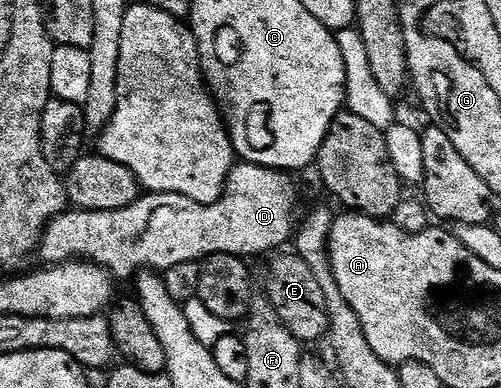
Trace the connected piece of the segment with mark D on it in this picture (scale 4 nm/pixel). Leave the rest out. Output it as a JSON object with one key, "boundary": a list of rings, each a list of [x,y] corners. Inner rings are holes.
{"boundary":[[[238,163],[228,175],[222,197],[216,203],[201,205],[184,195],[147,192],[128,207],[119,210],[67,211],[59,217],[53,217],[42,232],[40,254],[42,253],[46,260],[43,262],[47,266],[60,265],[63,261],[75,259],[93,261],[114,279],[130,276],[133,278],[143,271],[163,271],[178,263],[198,263],[217,253],[227,253],[243,259],[258,257],[261,253],[273,254],[281,250],[281,245],[285,241],[287,244],[296,232],[294,204],[298,201],[298,189],[290,177],[293,176],[281,169],[265,169],[263,165]]]}

